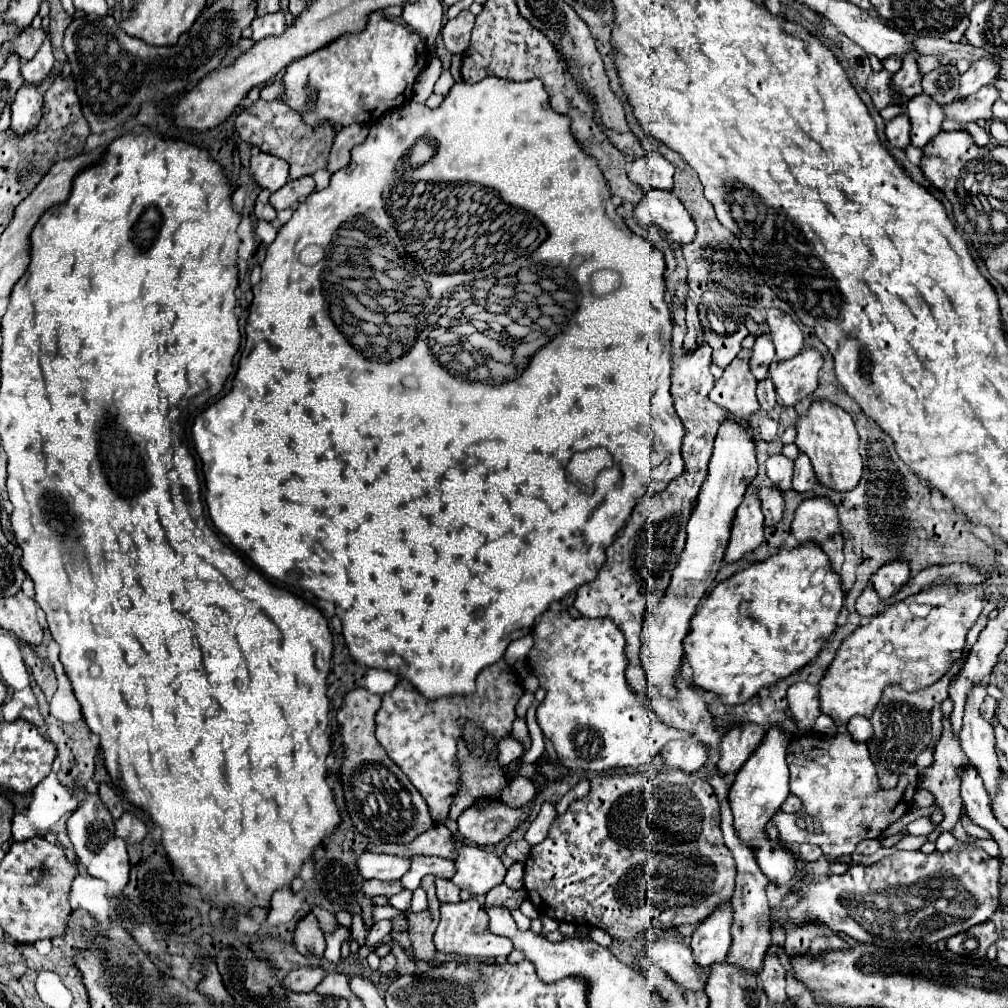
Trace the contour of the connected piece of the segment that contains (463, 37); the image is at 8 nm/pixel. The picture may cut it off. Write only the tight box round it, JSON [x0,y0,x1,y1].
[442,10,474,54]

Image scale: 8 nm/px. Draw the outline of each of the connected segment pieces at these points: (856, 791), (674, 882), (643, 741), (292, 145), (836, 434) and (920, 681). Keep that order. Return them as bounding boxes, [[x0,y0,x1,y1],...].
[[772,732,918,856],[524,770,734,942],[528,610,692,772],[236,100,334,180],[794,400,862,492],[818,582,984,724]]

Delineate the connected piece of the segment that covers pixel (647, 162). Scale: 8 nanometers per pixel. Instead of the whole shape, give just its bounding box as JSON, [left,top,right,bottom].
[628,152,674,190]

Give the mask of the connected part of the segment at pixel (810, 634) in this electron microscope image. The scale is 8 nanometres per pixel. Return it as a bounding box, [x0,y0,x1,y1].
[682,544,844,706]

